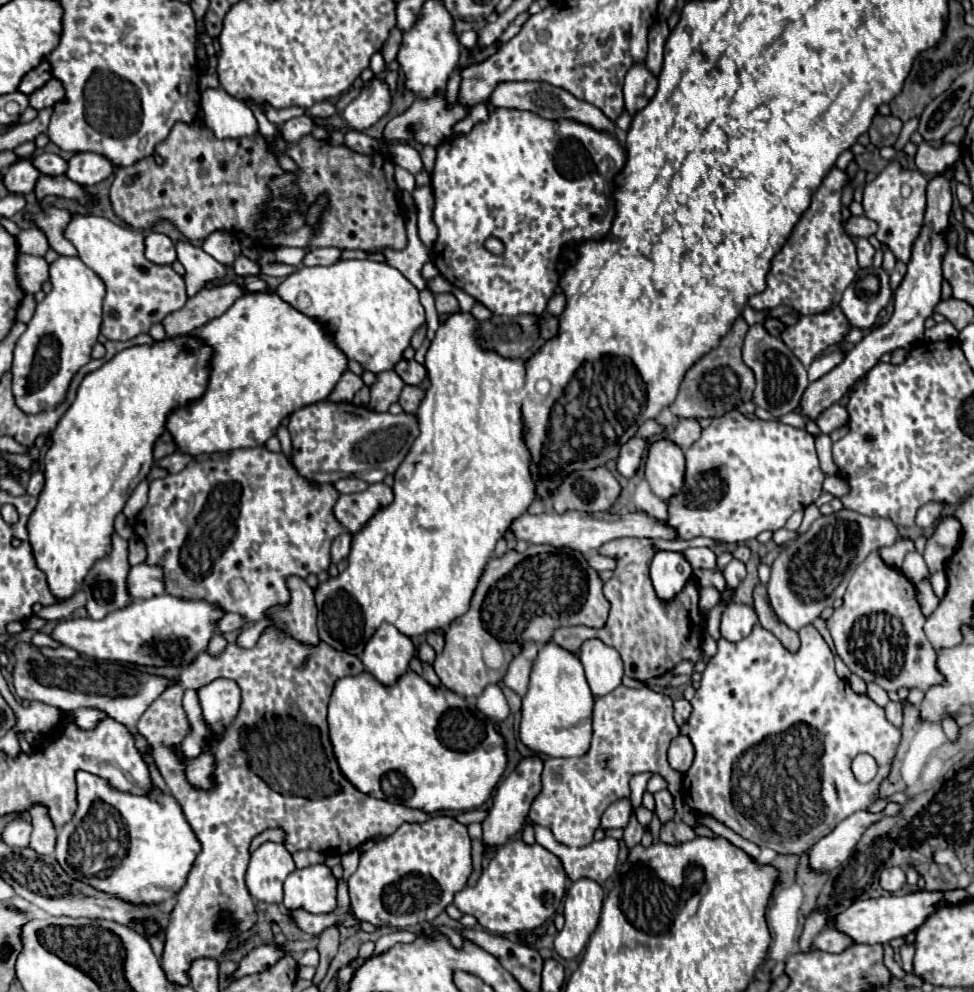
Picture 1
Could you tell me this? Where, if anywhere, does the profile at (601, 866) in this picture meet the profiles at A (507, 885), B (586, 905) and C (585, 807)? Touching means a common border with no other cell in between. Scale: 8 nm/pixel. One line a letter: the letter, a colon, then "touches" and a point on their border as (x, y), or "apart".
A: touches (556, 856)
B: touches (590, 880)
C: touches (557, 840)

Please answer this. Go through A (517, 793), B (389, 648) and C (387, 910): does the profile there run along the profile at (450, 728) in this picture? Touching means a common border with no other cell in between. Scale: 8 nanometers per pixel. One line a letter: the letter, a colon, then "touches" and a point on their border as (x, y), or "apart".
A: touches (496, 785)
B: touches (381, 682)
C: touches (442, 812)

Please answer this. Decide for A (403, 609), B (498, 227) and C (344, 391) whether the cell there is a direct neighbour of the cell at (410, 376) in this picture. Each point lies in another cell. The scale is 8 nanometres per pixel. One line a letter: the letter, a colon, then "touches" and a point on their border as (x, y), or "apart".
A: touches (425, 369)
B: apart
C: apart

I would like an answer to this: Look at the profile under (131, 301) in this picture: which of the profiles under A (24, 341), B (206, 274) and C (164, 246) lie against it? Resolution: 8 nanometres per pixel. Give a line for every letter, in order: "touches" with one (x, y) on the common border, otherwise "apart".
A: touches (104, 286)
B: touches (185, 287)
C: touches (148, 258)

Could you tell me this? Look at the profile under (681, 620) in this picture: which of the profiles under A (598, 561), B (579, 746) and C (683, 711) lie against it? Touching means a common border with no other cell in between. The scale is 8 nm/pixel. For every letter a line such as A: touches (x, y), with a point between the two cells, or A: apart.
A: touches (608, 556)
B: touches (564, 648)
C: apart

